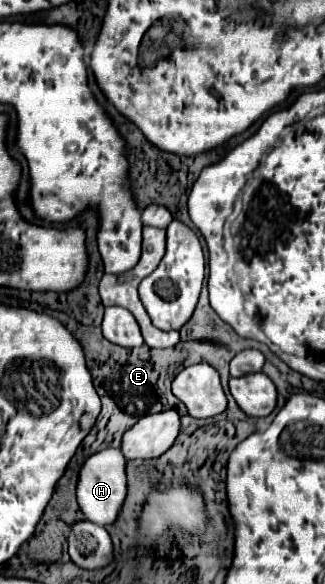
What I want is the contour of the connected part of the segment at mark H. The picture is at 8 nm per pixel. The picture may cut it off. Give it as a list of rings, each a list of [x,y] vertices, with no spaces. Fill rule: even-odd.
[[[103,449],[99,453],[93,453],[89,459],[85,459],[85,463],[79,469],[79,477],[77,477],[77,503],[81,513],[97,525],[111,525],[117,515],[119,509],[125,501],[125,493],[127,493],[127,477],[125,477],[125,457],[121,455],[119,449]]]

